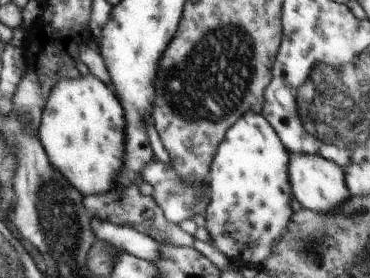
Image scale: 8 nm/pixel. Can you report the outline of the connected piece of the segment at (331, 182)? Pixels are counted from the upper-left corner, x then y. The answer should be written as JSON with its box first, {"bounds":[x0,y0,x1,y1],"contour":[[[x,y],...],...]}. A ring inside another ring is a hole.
{"bounds":[288,154,351,214],"contour":[[[290,154],[288,170],[293,196],[304,209],[326,214],[340,208],[351,197],[346,186],[344,169],[320,155]]]}

